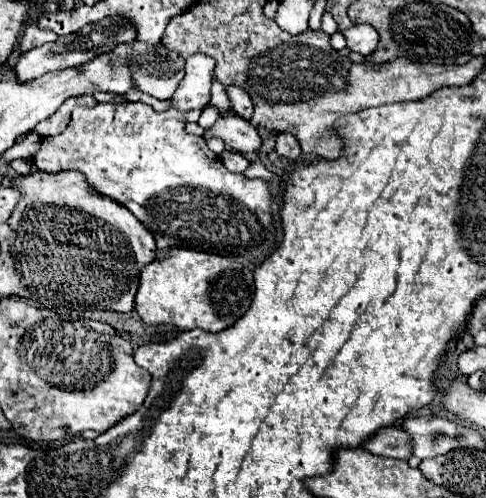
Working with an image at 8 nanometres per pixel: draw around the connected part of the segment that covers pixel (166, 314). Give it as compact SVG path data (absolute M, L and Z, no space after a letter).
M179 249L175 255L155 259L141 271L135 311L149 325L175 325L179 331L203 329L219 333L231 327L251 305L253 273L239 261L223 255Z

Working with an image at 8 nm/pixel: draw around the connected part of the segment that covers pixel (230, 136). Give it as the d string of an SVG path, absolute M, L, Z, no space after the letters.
M219 111L219 119L215 121L213 127L205 131L203 137L205 139L219 137L229 149L239 153L251 153L261 147L261 137L257 129L249 121L231 111Z

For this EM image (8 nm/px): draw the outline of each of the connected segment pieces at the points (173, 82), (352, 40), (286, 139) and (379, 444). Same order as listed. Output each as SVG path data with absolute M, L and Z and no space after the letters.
M135 39L131 47L129 71L133 89L161 101L171 99L185 75L185 59L165 45L151 47Z
M365 23L347 29L343 35L347 39L347 47L351 51L361 53L361 55L371 55L377 49L377 43L379 43L377 31L371 25L365 25Z
M279 133L277 135L277 143L275 143L275 151L281 155L281 157L287 157L287 159L297 159L301 155L301 147L297 143L297 139L289 133Z
M385 427L377 431L363 445L363 449L371 451L373 455L391 457L391 459L409 459L413 455L411 437L403 429L397 429L397 427Z

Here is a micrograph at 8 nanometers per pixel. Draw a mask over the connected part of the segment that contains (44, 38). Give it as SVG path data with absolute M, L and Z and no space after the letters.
M29 19L27 21L27 27L23 31L23 39L19 43L19 51L21 53L27 53L29 49L35 49L35 47L41 47L49 41L55 41L57 35L51 33L51 31L43 31L39 29L39 19Z

